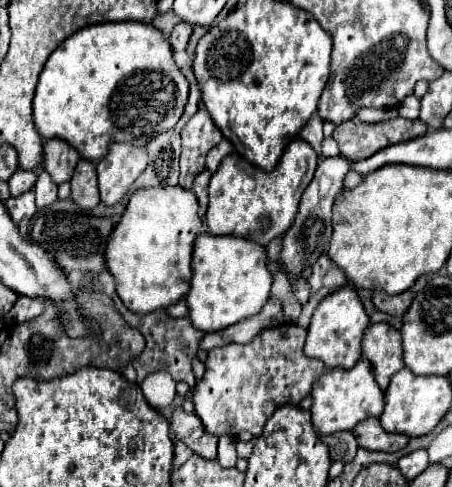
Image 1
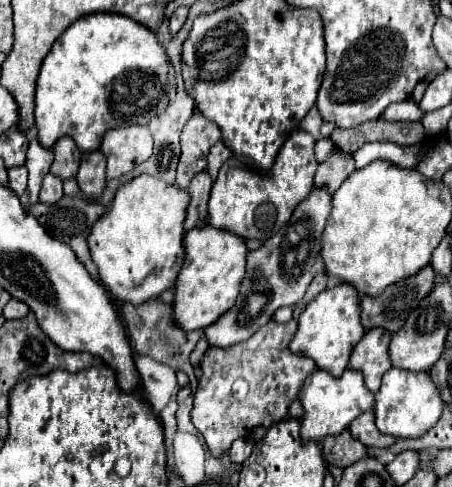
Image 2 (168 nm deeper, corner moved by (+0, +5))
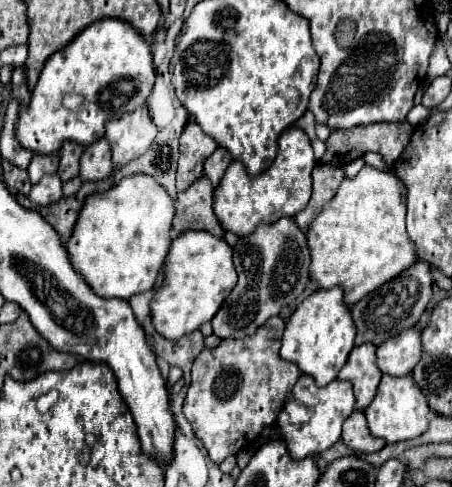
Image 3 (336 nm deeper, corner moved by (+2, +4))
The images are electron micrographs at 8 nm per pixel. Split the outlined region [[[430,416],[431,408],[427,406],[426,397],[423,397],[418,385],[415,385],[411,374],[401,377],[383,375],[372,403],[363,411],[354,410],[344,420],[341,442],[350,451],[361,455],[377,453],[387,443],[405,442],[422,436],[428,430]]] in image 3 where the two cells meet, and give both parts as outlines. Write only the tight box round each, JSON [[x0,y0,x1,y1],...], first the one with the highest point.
[[363,374,432,444],[341,410,387,455]]

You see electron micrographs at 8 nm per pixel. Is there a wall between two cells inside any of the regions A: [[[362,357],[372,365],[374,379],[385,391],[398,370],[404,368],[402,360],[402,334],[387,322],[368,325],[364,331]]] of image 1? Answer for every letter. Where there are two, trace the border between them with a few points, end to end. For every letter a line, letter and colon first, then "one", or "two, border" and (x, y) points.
A: one

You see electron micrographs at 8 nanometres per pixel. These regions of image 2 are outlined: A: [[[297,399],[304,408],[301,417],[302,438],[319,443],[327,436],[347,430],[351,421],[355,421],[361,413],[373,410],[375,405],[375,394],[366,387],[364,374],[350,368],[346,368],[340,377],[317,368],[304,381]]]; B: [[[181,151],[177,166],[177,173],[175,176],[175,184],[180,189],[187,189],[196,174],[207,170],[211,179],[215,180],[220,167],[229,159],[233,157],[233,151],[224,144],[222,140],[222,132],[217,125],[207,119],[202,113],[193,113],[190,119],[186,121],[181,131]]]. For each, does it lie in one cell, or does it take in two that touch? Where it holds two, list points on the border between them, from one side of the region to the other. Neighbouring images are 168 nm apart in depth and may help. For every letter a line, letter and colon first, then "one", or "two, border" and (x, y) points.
A: one
B: two, border (221, 140), (218, 140), (207, 153), (207, 169)

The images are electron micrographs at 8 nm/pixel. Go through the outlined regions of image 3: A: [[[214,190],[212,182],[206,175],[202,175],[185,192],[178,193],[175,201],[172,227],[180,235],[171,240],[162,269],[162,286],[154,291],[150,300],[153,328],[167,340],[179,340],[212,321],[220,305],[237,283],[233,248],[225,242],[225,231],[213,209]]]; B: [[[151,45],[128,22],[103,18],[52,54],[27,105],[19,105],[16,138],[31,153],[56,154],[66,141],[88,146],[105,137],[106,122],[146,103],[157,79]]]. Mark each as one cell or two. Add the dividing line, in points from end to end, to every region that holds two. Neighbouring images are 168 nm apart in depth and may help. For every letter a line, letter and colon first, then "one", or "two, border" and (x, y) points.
A: two, border (180, 233), (186, 229), (205, 229), (223, 239)
B: one

